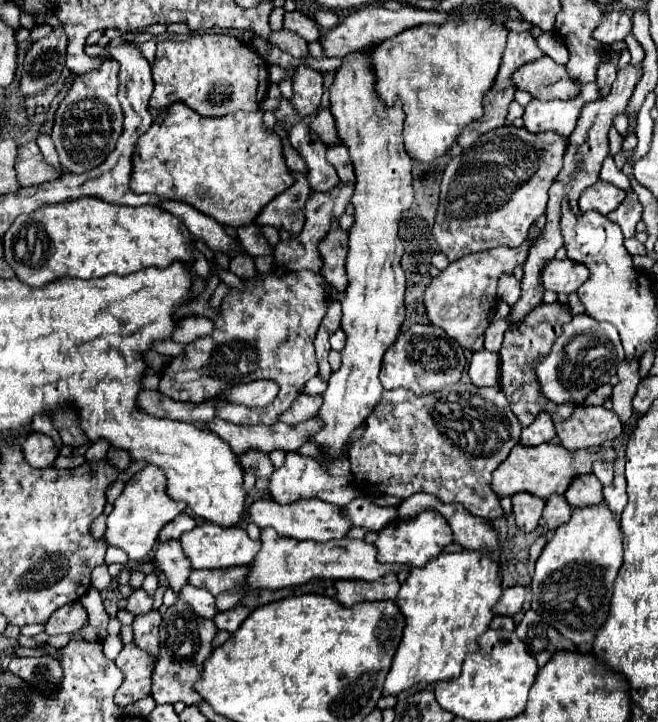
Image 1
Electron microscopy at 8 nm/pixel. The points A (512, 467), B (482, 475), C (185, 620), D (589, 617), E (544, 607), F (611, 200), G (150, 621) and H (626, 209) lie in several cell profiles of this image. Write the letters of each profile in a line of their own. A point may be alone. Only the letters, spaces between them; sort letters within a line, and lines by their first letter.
A
B
C
D E
F
G
H

